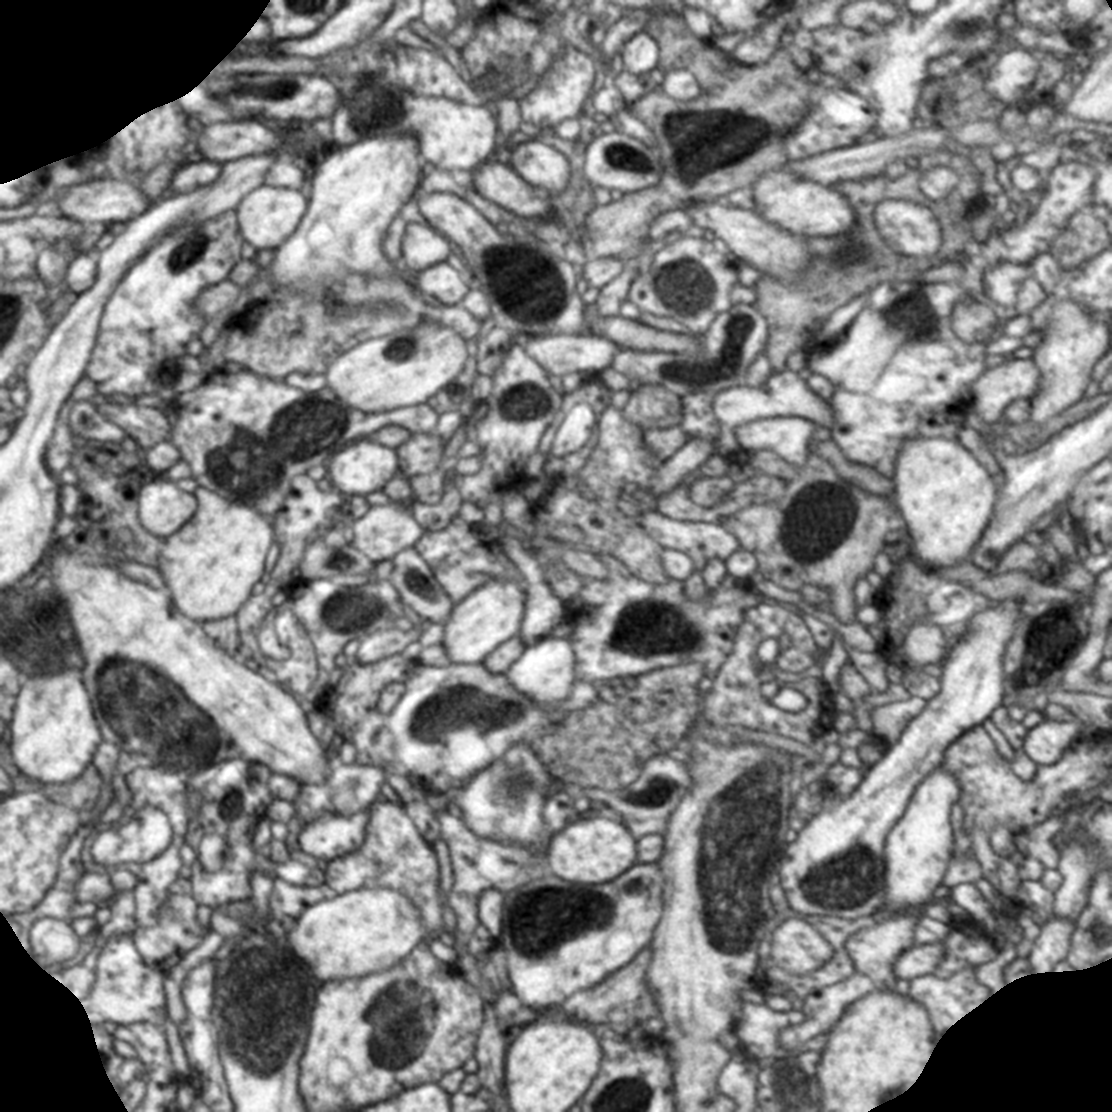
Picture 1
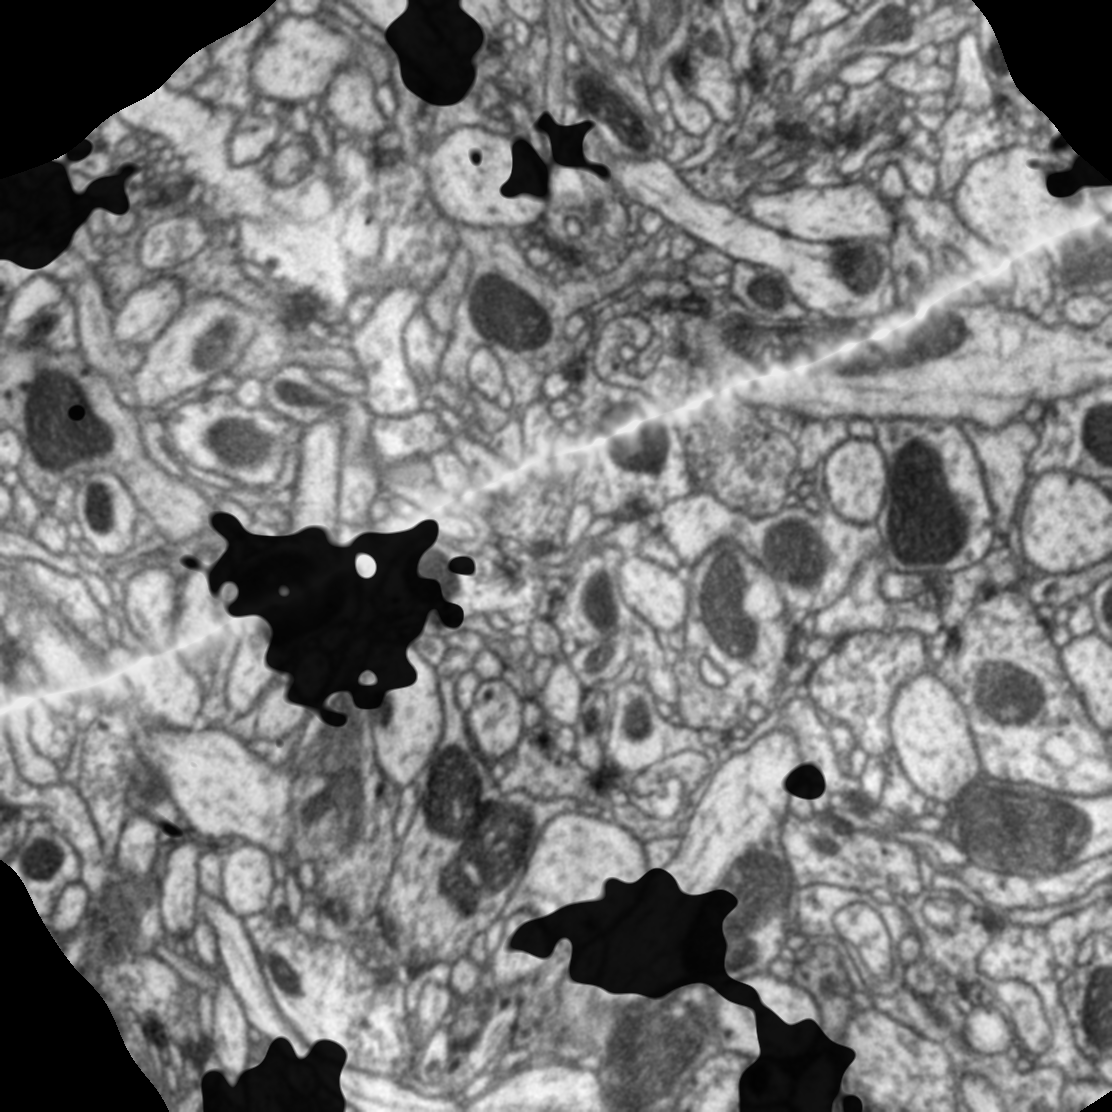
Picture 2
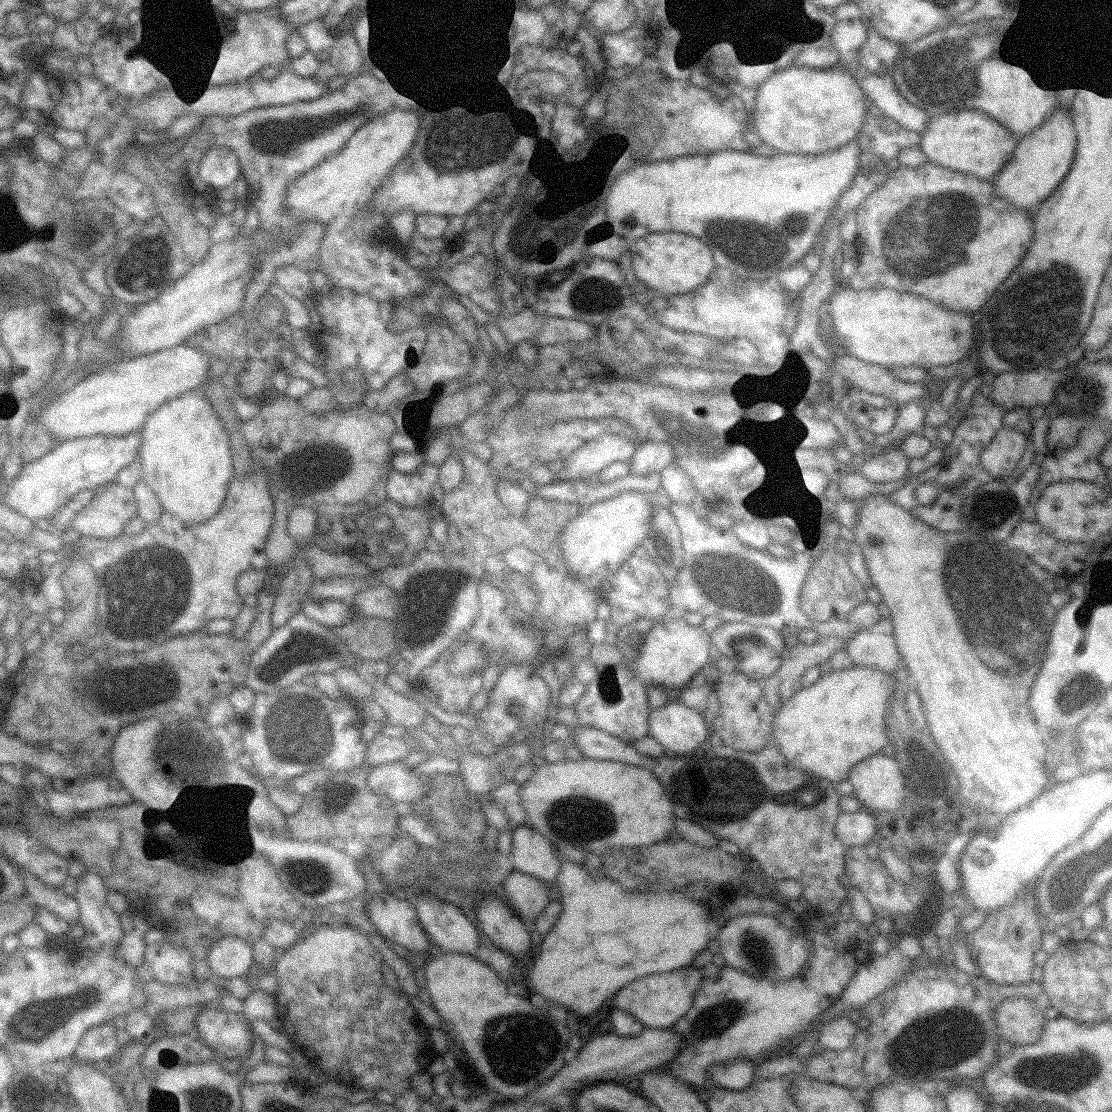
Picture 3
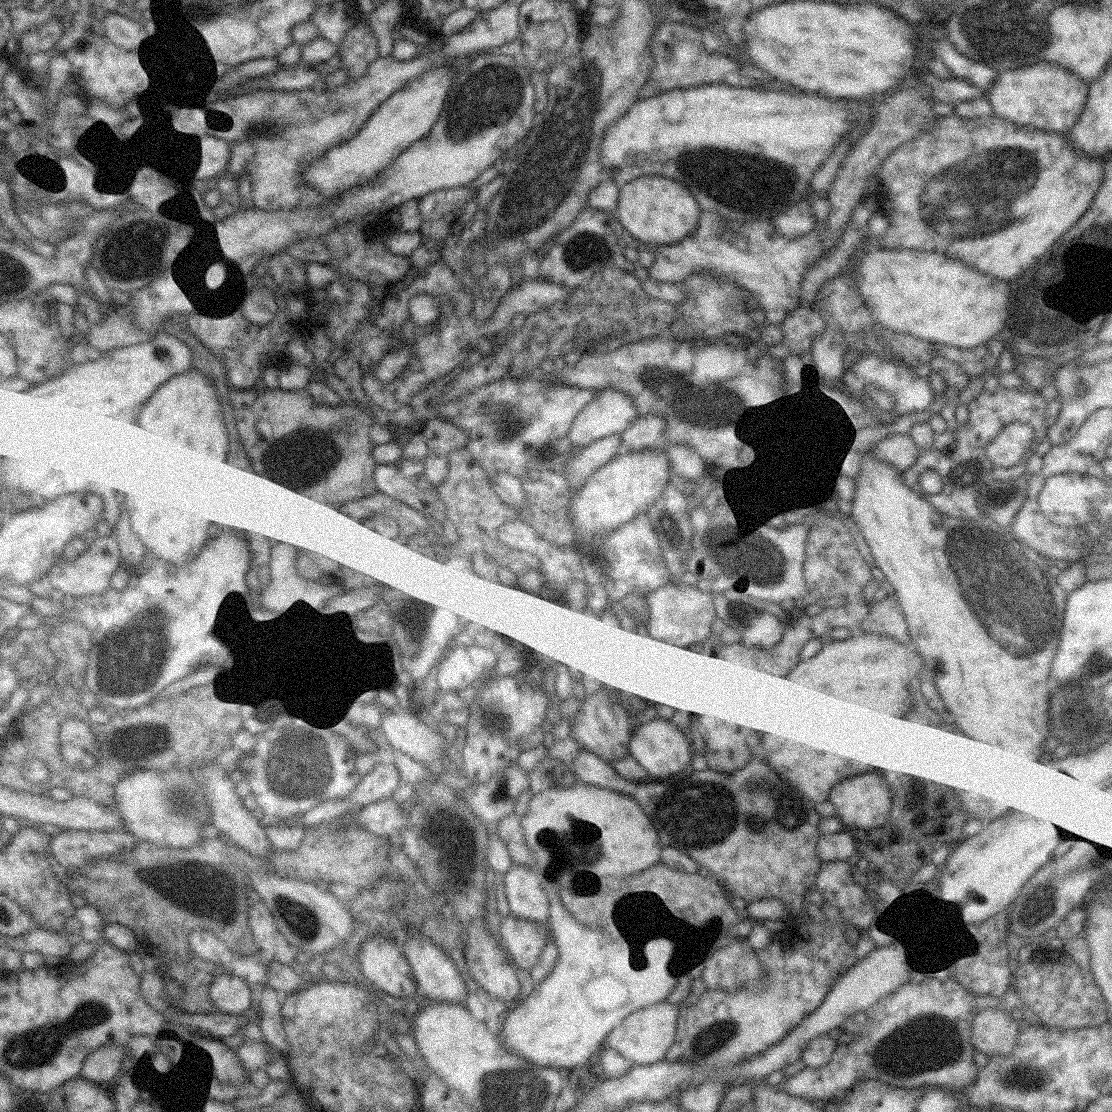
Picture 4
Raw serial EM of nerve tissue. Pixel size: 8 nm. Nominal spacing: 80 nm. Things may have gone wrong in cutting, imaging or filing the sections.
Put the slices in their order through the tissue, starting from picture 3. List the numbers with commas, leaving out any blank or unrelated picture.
3, 4, 1, 2

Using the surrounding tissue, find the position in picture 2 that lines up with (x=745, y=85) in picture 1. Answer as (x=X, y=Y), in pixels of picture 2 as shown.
(x=2, y=385)

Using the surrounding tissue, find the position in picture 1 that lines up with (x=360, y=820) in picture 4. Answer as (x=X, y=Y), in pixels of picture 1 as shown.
(x=608, y=266)

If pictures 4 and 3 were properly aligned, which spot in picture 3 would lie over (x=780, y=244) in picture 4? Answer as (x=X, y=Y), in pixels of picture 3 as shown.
(x=779, y=296)

